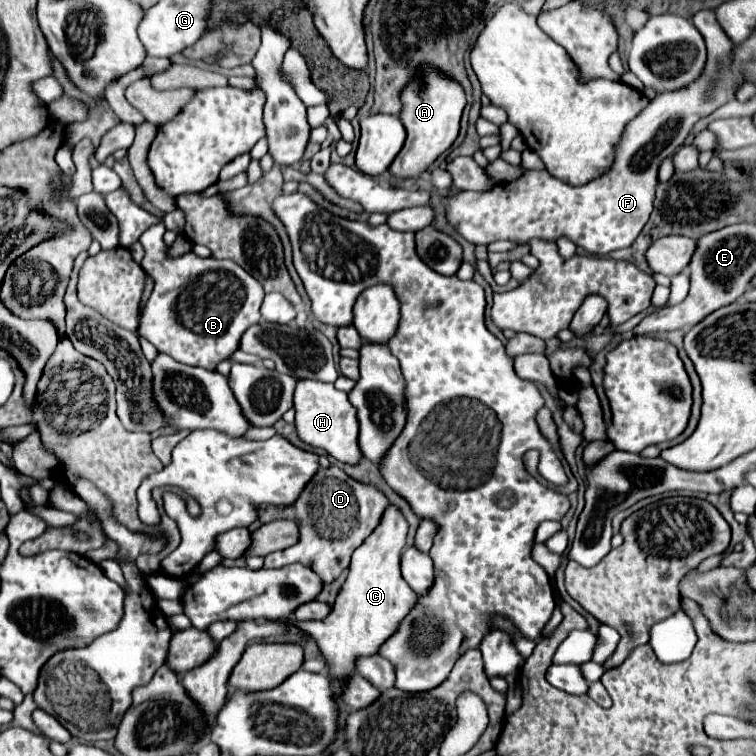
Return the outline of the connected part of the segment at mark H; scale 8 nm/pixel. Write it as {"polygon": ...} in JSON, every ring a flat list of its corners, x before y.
{"polygon":[[297,379,295,395,293,395,293,407,295,407,295,427,301,441,313,447,325,449,329,455,343,463,359,463,361,451,357,445,359,435,359,423,355,417,355,407,349,403,349,397,345,391,335,389,333,383,323,383,315,379]]}

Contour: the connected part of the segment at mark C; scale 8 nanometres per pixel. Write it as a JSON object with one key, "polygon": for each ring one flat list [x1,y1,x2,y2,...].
{"polygon":[[393,503,387,505,377,529,355,549,349,565,349,575,331,607,331,613,321,621,295,621,299,629,313,635,321,653,325,655,329,675,335,683,341,683,355,671,355,659,359,655,375,655,379,645,395,633,399,621,409,613,415,603,415,593,401,577,399,557,405,547,409,523,401,509]]}

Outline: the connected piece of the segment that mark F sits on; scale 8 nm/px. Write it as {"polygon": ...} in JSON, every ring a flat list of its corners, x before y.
{"polygon":[[711,9,697,11,691,21,707,43,709,57,705,73,691,85,679,91,659,93,649,101,649,105,625,127,615,145,615,157,607,173,585,185,567,185,545,169,523,169,523,175,507,185,493,185,479,193,447,193,443,195,443,201,449,225,473,245,489,245,501,239,513,241,515,245,529,245,531,239,557,241,559,237,567,237,593,257,605,257,611,251,629,247,653,211,655,187,659,183,657,171,663,159,683,145,699,119,711,115,717,107,729,101,727,89,711,81,711,69,715,67,715,57,723,57,733,43,727,41,723,29,715,25,715,13]]}

